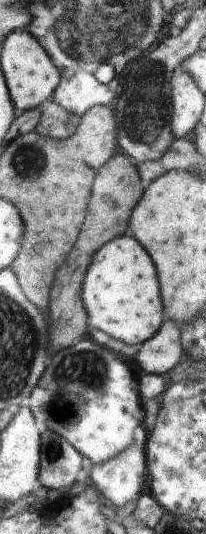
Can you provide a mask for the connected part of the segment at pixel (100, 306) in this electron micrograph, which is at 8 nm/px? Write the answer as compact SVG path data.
M118 237L98 249L84 277L82 297L92 328L126 344L144 344L163 328L164 309L156 267L134 237Z

